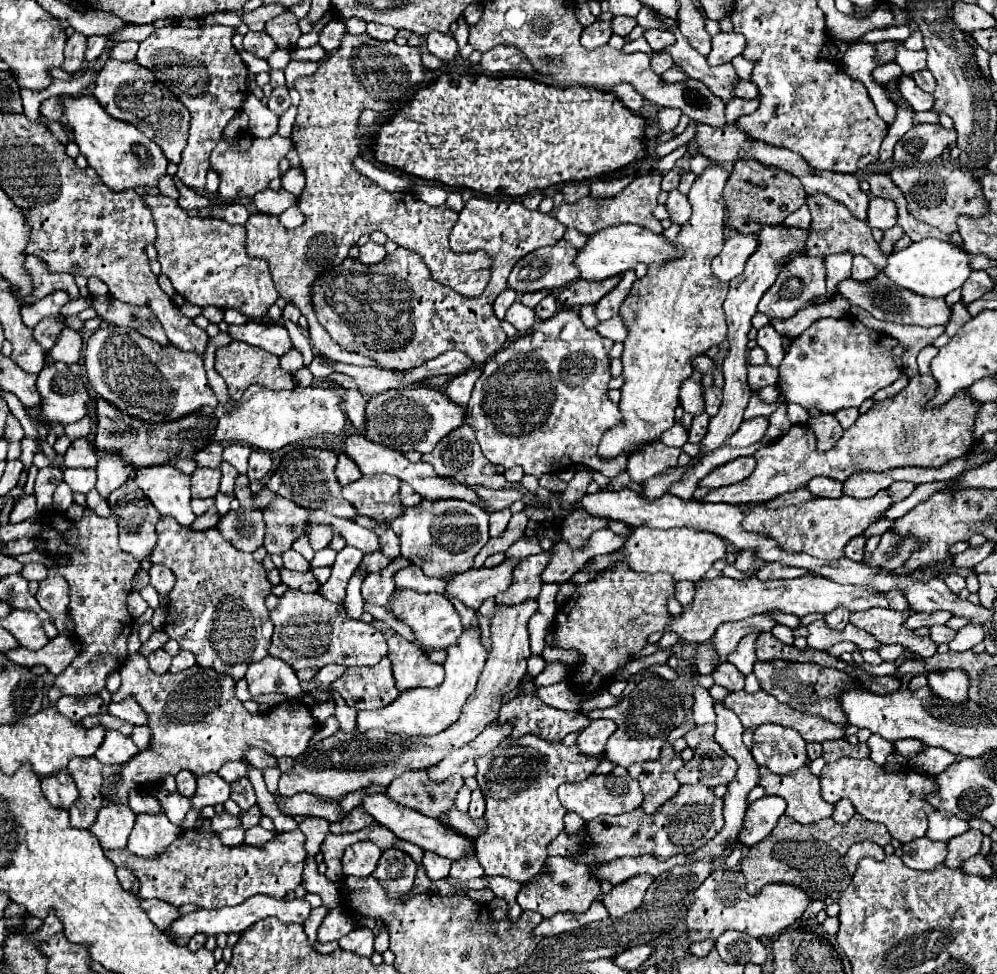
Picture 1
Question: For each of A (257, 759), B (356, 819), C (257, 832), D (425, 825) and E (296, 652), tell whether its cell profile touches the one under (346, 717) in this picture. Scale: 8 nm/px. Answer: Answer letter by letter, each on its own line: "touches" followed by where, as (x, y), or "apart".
A: apart
B: apart
C: apart
D: apart
E: apart

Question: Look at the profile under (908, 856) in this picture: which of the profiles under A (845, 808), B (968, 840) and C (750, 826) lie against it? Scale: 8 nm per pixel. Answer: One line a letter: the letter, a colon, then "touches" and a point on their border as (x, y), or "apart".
A: apart
B: touches (947, 852)
C: apart

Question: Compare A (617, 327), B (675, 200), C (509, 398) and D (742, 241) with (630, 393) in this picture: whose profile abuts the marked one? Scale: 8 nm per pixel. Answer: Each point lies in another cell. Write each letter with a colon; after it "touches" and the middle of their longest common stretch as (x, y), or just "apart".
A: touches (624, 325)
B: touches (691, 211)
C: touches (606, 432)
D: touches (713, 260)

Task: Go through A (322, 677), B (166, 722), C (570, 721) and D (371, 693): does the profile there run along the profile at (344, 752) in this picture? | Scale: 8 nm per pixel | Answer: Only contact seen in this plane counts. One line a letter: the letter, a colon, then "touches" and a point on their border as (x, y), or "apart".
A: apart
B: touches (302, 752)
C: touches (499, 711)
D: apart

